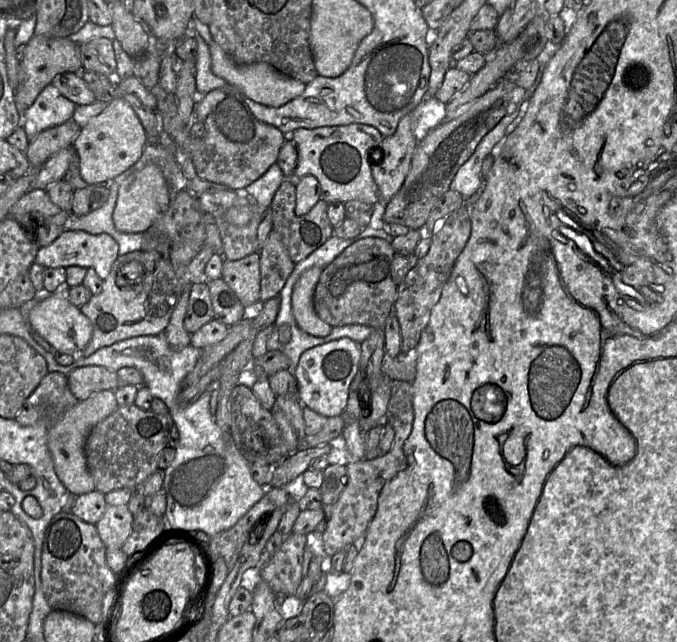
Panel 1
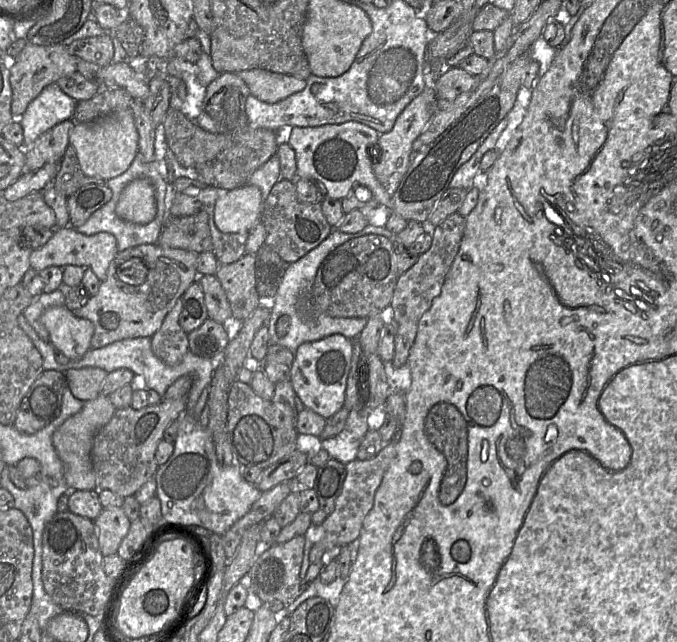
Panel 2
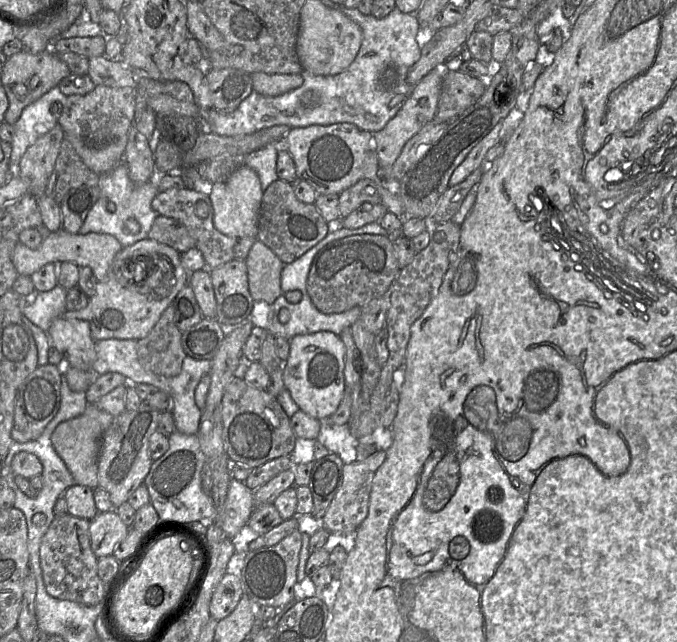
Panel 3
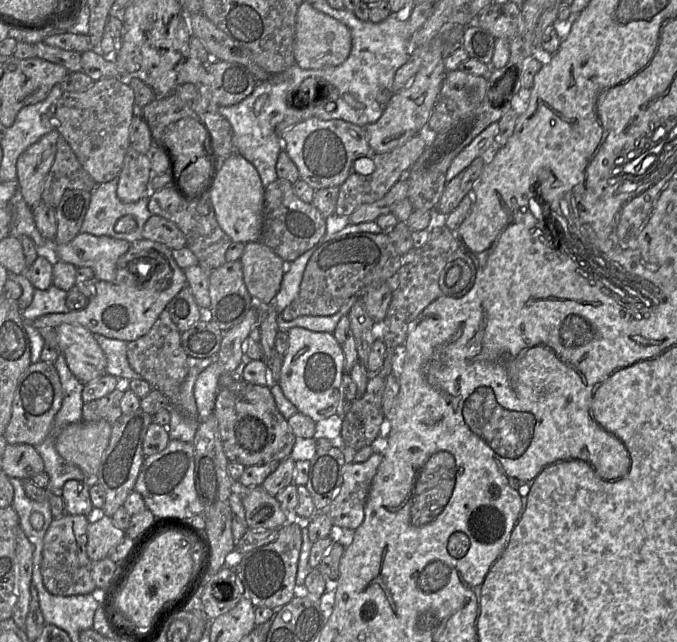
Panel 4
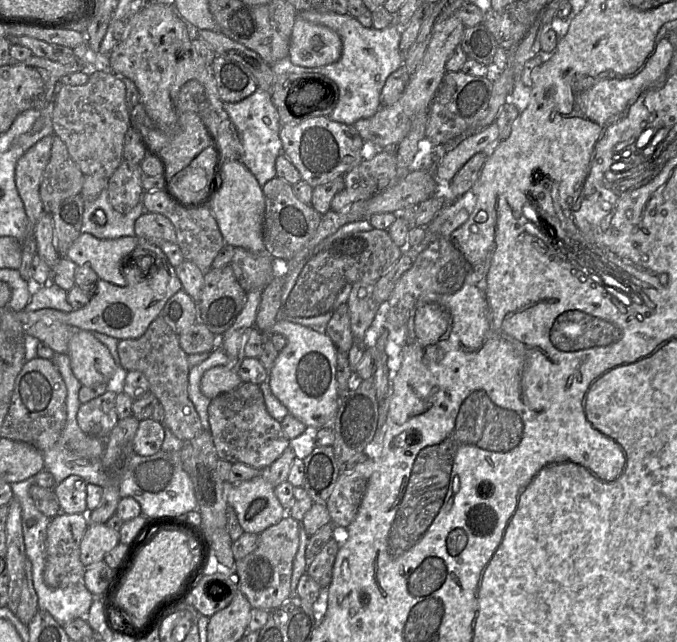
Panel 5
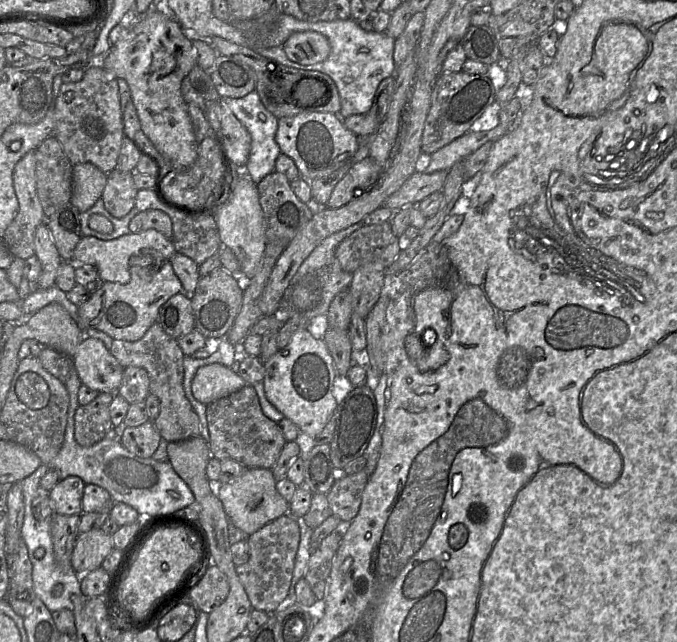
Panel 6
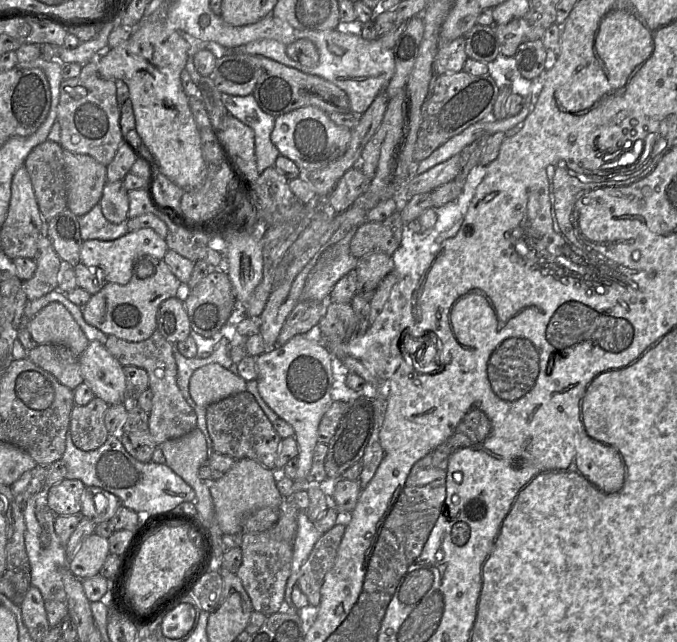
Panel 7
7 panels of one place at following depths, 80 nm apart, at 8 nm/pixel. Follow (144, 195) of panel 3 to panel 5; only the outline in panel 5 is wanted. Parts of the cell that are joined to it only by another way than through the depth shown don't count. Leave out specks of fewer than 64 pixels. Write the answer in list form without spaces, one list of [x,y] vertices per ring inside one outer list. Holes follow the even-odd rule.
[[[104,188],[95,200],[85,202],[81,232],[92,234],[101,239],[134,236],[135,221],[145,212],[142,200],[127,214],[116,211],[109,202],[107,188]],[[97,210],[103,210],[105,213],[105,225],[100,226],[92,219],[92,214]]]

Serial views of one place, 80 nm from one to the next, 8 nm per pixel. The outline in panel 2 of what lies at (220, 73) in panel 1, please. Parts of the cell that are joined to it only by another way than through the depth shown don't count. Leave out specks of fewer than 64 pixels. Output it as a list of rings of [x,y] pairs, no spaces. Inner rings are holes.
[[[261,68],[243,70],[237,75],[246,83],[250,94],[267,103],[281,101],[306,87],[304,79]]]

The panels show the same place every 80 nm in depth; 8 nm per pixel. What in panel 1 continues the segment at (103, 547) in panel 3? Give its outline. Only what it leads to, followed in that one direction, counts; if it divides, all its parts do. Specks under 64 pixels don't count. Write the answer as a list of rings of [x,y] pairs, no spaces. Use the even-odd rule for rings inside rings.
[[[127,505],[107,506],[102,518],[95,524],[106,550],[121,549],[130,535],[133,519]]]

